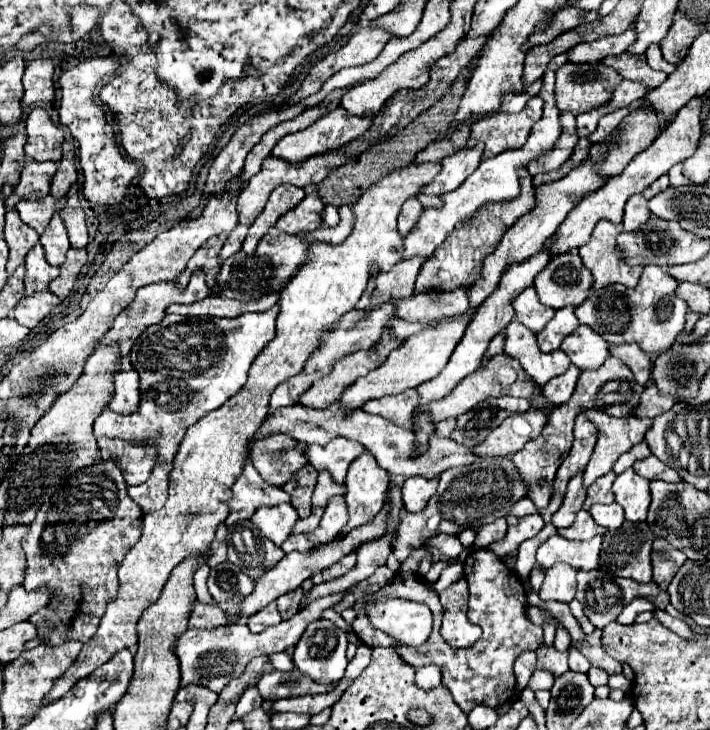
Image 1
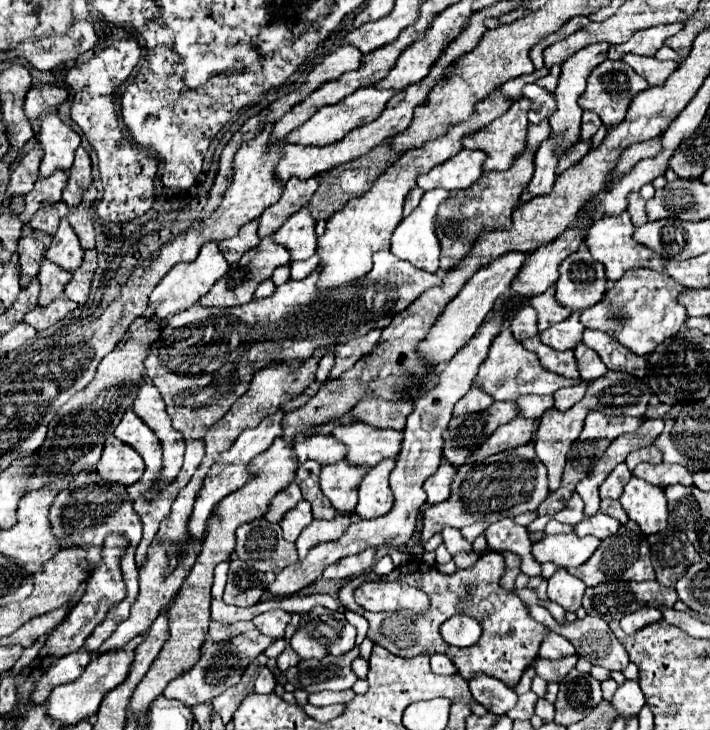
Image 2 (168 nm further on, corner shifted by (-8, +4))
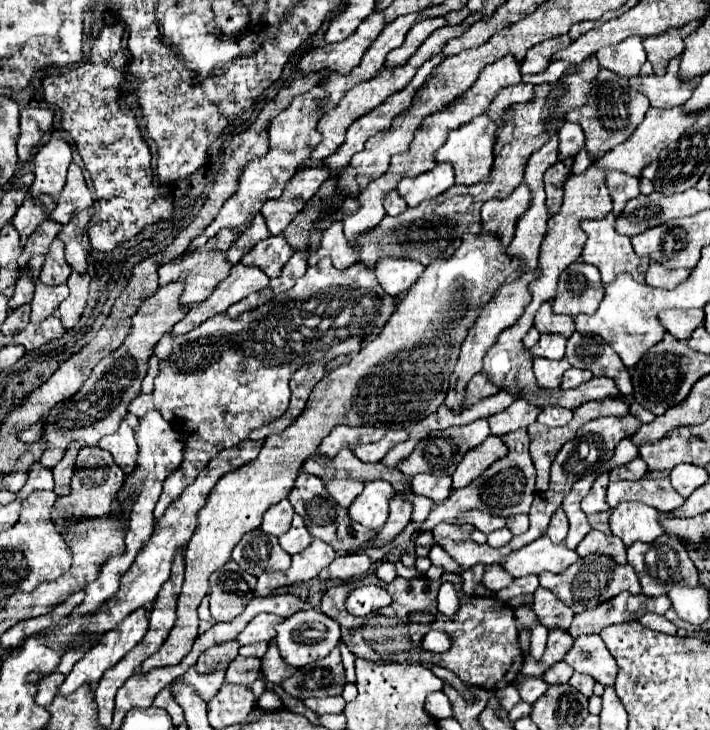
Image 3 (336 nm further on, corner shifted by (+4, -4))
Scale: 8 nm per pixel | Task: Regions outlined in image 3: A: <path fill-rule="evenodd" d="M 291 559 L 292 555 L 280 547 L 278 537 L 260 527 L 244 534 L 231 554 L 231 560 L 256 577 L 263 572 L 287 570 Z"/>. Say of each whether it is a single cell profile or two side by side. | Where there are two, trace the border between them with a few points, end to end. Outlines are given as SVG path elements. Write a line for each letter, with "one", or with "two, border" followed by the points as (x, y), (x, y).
A: one

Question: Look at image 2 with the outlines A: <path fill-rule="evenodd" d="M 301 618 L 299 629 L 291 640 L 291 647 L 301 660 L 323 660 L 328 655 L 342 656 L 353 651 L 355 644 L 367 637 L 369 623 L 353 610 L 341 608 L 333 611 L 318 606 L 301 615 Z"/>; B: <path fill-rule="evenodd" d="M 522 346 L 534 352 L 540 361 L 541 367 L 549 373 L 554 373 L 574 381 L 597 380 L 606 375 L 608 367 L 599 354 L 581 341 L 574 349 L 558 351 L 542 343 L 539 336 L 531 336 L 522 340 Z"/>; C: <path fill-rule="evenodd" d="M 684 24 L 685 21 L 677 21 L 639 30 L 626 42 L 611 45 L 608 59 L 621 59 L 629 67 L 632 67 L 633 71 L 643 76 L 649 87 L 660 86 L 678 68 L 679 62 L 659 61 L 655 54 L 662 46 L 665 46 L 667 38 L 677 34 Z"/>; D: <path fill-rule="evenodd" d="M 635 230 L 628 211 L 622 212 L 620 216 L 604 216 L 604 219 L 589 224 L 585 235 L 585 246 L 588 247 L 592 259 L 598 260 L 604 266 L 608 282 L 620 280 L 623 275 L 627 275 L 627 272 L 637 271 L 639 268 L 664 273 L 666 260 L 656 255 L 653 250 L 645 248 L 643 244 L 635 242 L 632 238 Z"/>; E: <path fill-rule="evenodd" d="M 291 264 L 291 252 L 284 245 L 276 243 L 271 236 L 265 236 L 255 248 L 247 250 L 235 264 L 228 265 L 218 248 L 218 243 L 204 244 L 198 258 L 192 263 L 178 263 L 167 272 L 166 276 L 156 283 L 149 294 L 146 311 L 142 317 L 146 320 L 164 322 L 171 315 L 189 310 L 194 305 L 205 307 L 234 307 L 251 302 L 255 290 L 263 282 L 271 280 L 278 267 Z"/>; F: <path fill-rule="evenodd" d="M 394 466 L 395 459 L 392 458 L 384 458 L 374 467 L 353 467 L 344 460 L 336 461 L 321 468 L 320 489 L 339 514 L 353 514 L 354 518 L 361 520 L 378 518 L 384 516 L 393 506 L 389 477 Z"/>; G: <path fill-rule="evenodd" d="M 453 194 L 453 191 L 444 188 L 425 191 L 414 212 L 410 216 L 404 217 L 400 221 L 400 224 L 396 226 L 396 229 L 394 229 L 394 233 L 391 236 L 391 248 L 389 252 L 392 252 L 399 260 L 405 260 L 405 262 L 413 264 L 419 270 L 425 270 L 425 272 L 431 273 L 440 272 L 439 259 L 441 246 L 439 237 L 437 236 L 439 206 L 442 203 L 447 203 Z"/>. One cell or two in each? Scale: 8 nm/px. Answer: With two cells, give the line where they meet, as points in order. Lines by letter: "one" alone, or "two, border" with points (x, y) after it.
A: two, border (344, 610), (345, 619), (356, 631), (356, 642)
B: two, border (573, 349), (573, 356), (580, 379)
C: two, border (654, 57), (652, 55), (639, 55), (628, 52), (621, 58)
D: one
E: two, border (230, 265), (227, 271), (199, 299), (198, 303)
F: two, border (369, 467), (360, 478), (353, 514)
G: one

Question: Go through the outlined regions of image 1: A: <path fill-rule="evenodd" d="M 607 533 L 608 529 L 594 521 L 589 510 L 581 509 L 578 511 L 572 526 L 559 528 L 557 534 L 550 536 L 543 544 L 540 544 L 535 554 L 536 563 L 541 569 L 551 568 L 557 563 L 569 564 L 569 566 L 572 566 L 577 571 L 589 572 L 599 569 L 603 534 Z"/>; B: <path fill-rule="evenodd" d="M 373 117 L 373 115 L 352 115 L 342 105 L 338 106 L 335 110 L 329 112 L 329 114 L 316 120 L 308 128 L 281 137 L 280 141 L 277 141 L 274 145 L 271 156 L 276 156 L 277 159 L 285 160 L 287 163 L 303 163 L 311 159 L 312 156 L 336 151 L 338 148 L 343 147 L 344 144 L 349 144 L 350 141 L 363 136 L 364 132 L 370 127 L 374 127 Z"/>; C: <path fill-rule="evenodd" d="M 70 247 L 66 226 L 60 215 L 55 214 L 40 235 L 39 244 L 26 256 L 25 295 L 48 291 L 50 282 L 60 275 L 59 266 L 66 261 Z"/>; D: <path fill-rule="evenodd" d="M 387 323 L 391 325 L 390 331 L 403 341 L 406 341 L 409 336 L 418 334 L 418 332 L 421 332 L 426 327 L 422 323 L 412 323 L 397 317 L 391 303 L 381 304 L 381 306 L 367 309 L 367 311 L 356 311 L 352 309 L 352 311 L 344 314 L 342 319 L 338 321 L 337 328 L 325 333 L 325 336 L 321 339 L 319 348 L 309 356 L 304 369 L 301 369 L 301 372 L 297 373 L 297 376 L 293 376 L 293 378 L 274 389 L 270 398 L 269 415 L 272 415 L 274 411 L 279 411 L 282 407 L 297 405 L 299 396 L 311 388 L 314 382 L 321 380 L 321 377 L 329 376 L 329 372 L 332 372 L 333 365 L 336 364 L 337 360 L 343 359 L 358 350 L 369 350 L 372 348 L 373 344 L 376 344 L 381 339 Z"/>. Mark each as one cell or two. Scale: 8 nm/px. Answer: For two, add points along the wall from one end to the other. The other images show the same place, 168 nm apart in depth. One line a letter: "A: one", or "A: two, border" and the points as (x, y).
A: two, border (557, 534), (569, 539), (578, 540), (586, 540), (599, 534), (602, 535)
B: one
C: two, border (39, 242), (45, 259), (50, 264), (58, 267)
D: one

